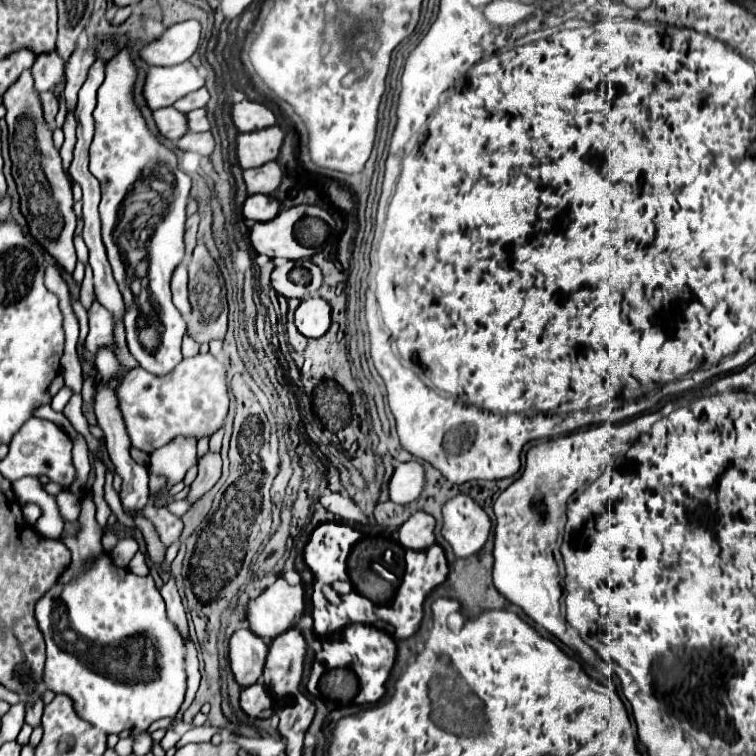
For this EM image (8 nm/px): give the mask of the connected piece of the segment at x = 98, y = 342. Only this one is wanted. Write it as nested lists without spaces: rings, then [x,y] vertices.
[[[93,300],[89,308],[89,336],[85,340],[85,348],[93,356],[97,356],[101,348],[117,352],[113,330],[115,330],[115,316],[105,306],[101,306],[97,300]]]

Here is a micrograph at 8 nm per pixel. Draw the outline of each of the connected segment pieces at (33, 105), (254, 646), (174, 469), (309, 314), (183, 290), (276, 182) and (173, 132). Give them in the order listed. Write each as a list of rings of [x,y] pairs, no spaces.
[[[25,70],[19,80],[3,94],[3,104],[7,108],[9,126],[9,146],[13,160],[13,178],[21,196],[21,212],[27,218],[31,236],[51,254],[57,264],[67,272],[75,270],[77,254],[73,246],[73,232],[77,226],[73,212],[73,192],[69,176],[63,170],[59,150],[53,146],[53,128],[43,118],[43,106],[39,94],[35,92],[35,80],[31,70]]]
[[[241,628],[231,636],[229,642],[231,672],[243,688],[261,680],[267,654],[269,642],[253,634],[249,628]]]
[[[179,436],[173,442],[169,442],[167,446],[159,448],[159,450],[155,450],[151,454],[147,470],[151,470],[153,474],[167,476],[169,486],[173,486],[179,480],[183,480],[185,472],[191,466],[195,466],[197,462],[199,462],[199,458],[197,458],[197,442],[189,440],[185,436]]]
[[[323,298],[303,300],[295,312],[295,326],[305,338],[321,338],[331,326],[331,306]]]
[[[181,264],[177,268],[177,272],[173,274],[171,280],[171,290],[173,290],[173,304],[177,306],[177,310],[181,312],[181,316],[189,316],[191,314],[191,304],[189,304],[189,288],[187,288],[187,266]]]
[[[279,162],[263,164],[243,172],[249,194],[275,194],[283,180],[283,168]]]
[[[173,106],[155,110],[155,112],[153,112],[153,118],[155,118],[161,134],[167,136],[167,138],[171,138],[171,140],[179,140],[179,138],[185,136],[187,130],[189,130],[187,116],[185,116],[183,112],[179,112],[177,108],[173,108]]]

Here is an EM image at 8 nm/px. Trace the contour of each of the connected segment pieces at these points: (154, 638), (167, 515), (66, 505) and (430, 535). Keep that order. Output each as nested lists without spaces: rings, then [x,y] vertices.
[[[103,554],[71,584],[55,584],[45,598],[37,602],[35,616],[47,642],[45,684],[57,694],[71,696],[83,720],[113,734],[123,730],[147,730],[155,720],[175,716],[181,710],[187,690],[185,644],[177,626],[167,616],[165,602],[151,574],[141,578],[129,570],[115,568],[109,554]]]
[[[153,504],[149,508],[145,508],[145,512],[149,512],[149,520],[153,520],[161,540],[165,540],[165,546],[169,546],[175,540],[179,540],[181,530],[183,530],[181,516],[171,514],[169,508],[155,508]]]
[[[63,490],[63,492],[57,496],[57,502],[59,502],[59,508],[61,508],[61,516],[63,516],[67,522],[77,522],[77,520],[79,520],[81,504],[79,504],[79,500],[77,500],[69,490]]]
[[[415,512],[401,528],[399,542],[409,550],[427,550],[435,542],[435,518],[427,512]]]

